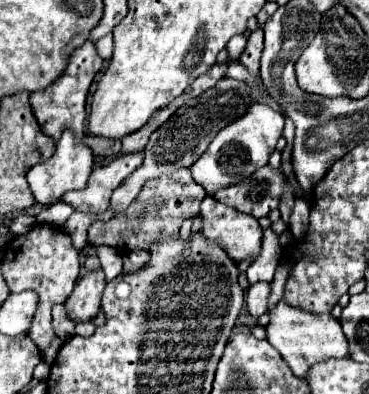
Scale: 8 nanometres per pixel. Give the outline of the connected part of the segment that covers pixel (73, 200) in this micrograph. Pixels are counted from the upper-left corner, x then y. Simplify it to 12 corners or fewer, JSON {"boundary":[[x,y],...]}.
{"boundary":[[127,153],[91,171],[65,193],[77,211],[103,213],[111,193],[143,163]]}

